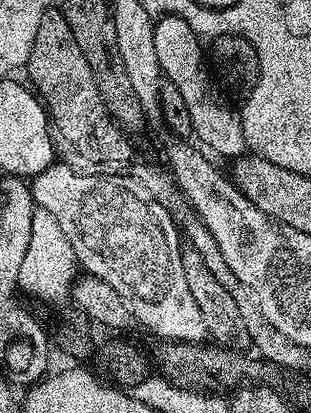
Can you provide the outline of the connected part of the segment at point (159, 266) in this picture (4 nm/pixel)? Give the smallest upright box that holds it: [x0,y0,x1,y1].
[33,164,207,342]

